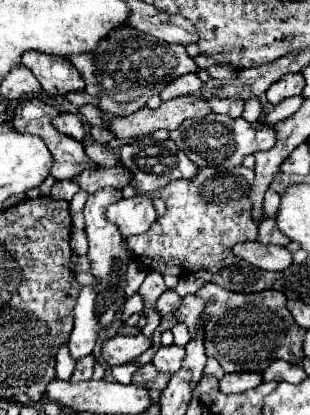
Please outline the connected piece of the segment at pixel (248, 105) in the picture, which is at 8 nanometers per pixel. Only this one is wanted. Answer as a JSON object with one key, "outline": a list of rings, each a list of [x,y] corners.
{"outline":[[[249,98],[247,102],[245,102],[245,110],[243,110],[243,114],[241,114],[243,118],[247,118],[247,120],[259,120],[259,116],[261,116],[261,102],[257,100],[257,98]]]}

